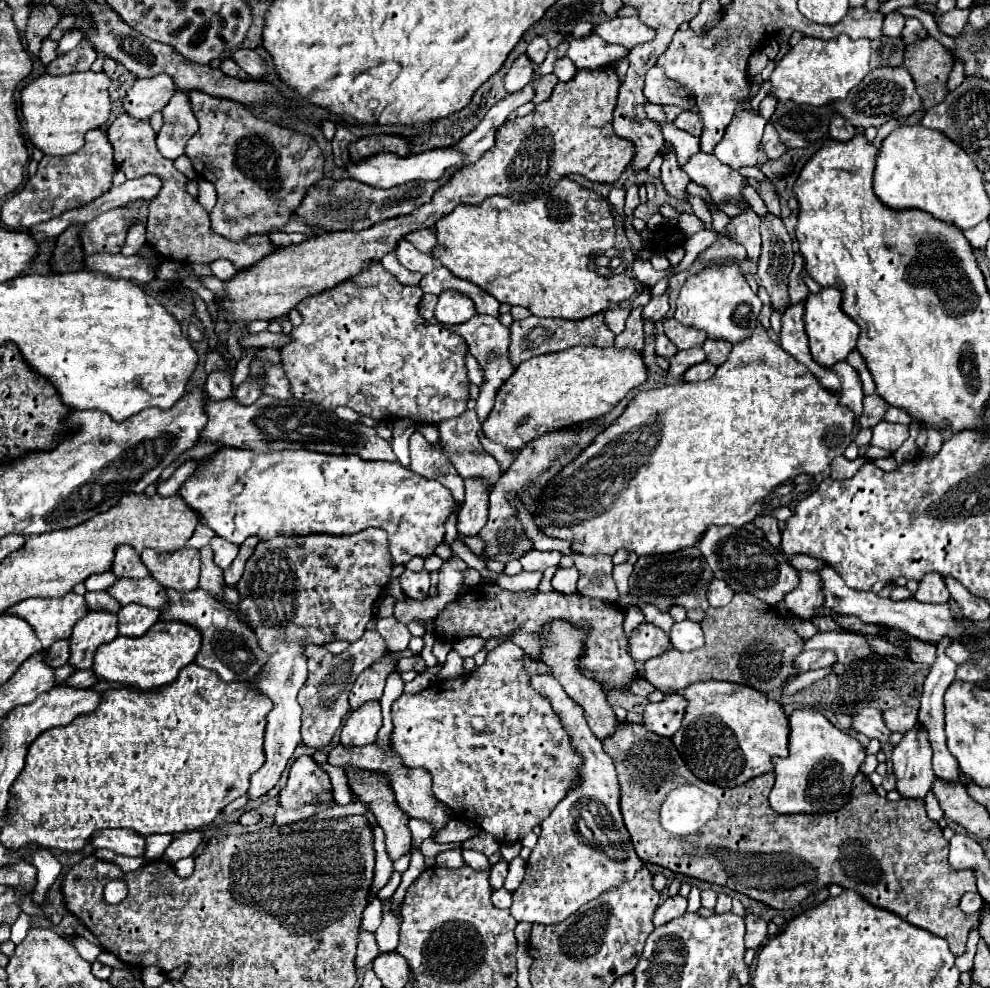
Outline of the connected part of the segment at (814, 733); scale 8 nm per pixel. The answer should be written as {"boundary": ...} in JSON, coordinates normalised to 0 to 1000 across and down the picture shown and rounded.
{"boundary":[[[802,719],[796,725],[798,733],[798,747],[796,747],[796,767],[782,767],[782,781],[784,781],[784,794],[778,802],[778,816],[788,824],[834,824],[848,820],[861,800],[861,787],[867,783],[875,763],[871,753],[861,747],[859,743],[846,739],[832,723],[824,719]]]}

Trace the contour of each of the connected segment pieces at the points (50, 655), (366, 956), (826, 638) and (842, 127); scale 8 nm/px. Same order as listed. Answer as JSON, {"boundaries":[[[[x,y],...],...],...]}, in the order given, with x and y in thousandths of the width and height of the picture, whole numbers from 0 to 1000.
{"boundaries":[[[[59,648],[46,658],[46,668],[51,676],[61,676],[69,670],[71,666],[71,650],[69,648]]],[[[364,943],[362,964],[360,964],[360,982],[370,980],[380,968],[382,968],[382,957],[380,957],[378,945],[374,945],[374,943]]],[[[826,640],[814,650],[812,656],[842,658],[846,662],[848,672],[859,672],[881,664],[881,654],[877,652],[877,648],[869,642],[859,642],[859,640]]],[[[844,117],[840,123],[838,123],[838,140],[840,142],[846,142],[846,144],[857,144],[859,140],[865,138],[865,130],[853,121],[851,117]]]]}

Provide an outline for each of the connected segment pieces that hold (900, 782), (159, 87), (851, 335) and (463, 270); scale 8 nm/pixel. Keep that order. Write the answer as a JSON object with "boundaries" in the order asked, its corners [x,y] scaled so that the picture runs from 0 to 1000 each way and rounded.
{"boundaries":[[[[925,735],[913,743],[901,761],[905,800],[911,808],[935,808],[945,783],[941,779],[941,757],[935,741]]],[[[170,75],[158,79],[143,79],[133,85],[123,107],[129,117],[137,121],[149,121],[156,113],[162,113],[176,95],[176,81]]],[[[830,291],[826,298],[818,298],[814,304],[812,330],[818,342],[818,356],[822,366],[832,372],[840,372],[842,368],[855,364],[857,358],[865,354],[865,344],[869,338],[869,332],[851,316],[848,304],[851,304],[851,298],[844,291]]],[[[568,180],[562,186],[562,200],[543,200],[537,204],[517,204],[511,198],[497,198],[485,209],[463,209],[457,217],[448,219],[440,227],[440,241],[444,251],[438,251],[438,261],[451,269],[459,279],[479,285],[503,306],[515,310],[529,310],[545,322],[570,322],[588,324],[614,310],[632,306],[640,296],[642,287],[638,279],[627,276],[613,282],[596,273],[596,255],[602,251],[620,249],[620,223],[616,209],[610,200],[598,192],[586,190],[576,180]]]]}

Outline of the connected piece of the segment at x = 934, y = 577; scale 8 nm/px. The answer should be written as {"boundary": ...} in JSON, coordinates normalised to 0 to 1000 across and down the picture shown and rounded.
{"boundary":[[[935,581],[925,599],[925,607],[933,611],[954,611],[960,607],[960,599],[947,581]]]}

